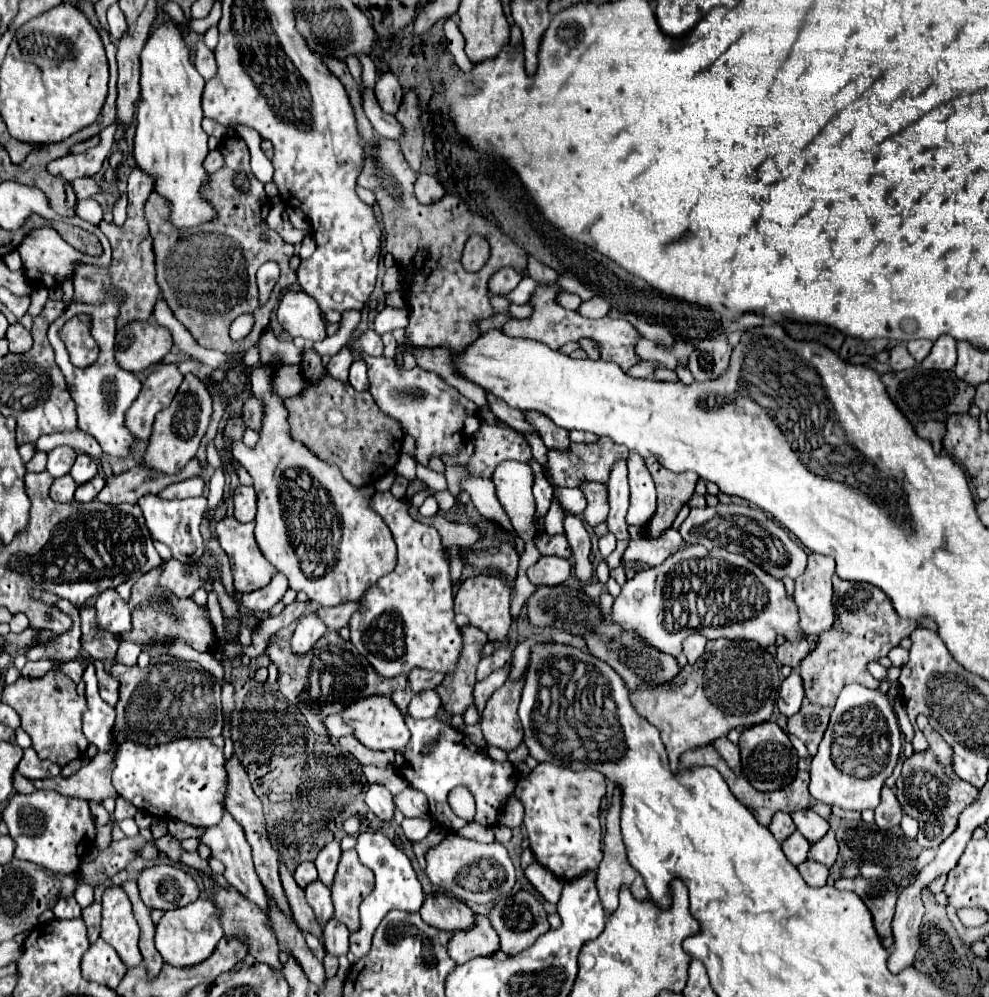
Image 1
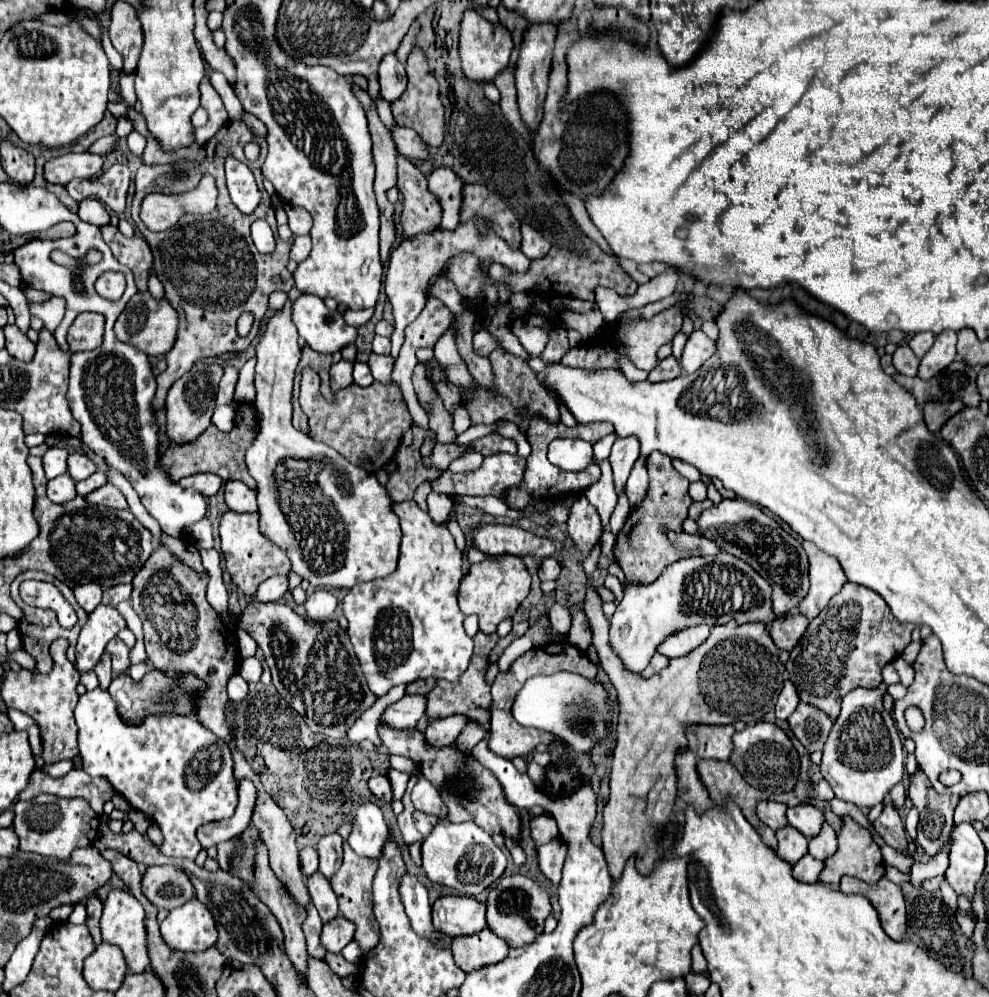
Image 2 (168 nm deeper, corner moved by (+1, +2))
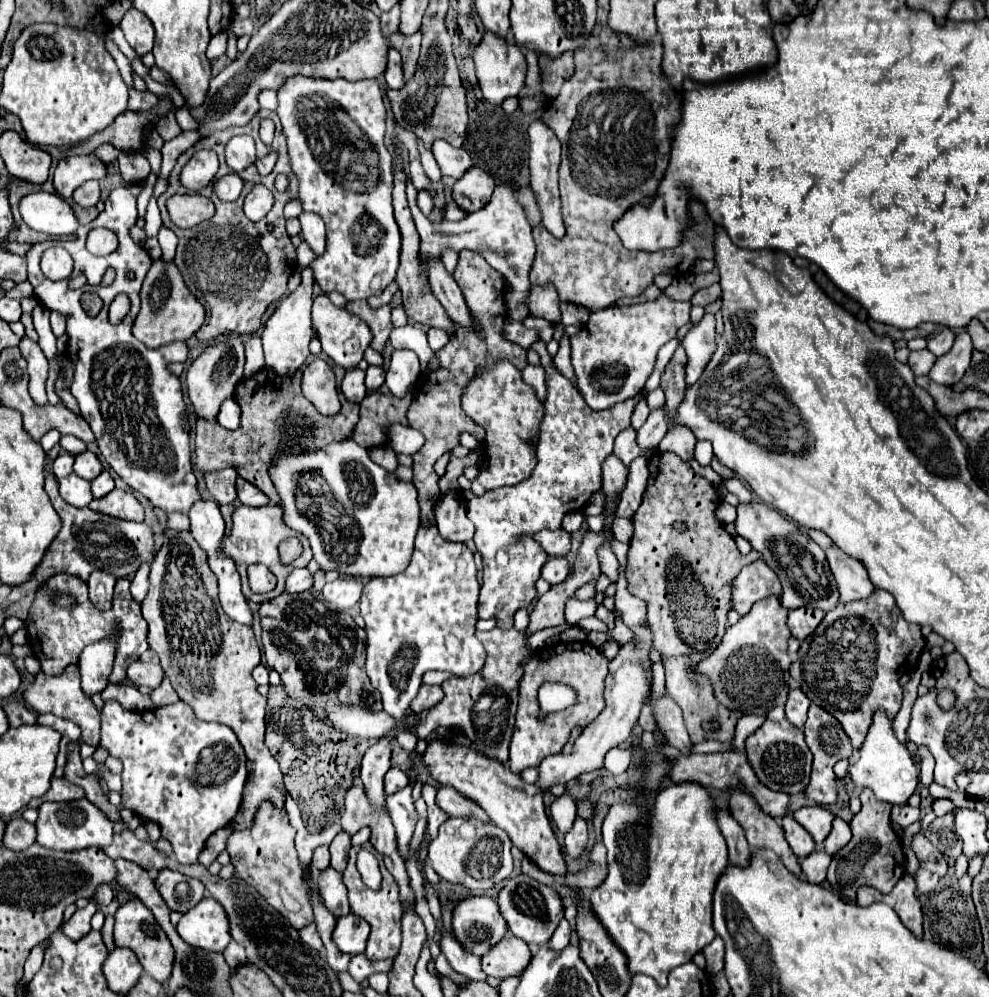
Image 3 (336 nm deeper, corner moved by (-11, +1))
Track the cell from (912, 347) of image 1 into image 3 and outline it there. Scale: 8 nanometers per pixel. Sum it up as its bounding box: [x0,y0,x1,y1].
[927,328,955,356]

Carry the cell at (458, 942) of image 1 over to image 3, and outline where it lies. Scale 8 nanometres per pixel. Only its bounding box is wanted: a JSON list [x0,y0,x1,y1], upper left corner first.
[483,936,533,980]

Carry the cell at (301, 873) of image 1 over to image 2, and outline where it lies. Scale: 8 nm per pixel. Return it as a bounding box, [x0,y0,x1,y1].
[299,847,317,877]

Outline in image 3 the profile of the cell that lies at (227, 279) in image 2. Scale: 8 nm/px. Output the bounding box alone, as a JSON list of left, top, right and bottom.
[157,110,297,342]

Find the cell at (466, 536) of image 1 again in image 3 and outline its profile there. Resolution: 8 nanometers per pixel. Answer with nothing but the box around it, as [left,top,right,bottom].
[533,528,571,556]

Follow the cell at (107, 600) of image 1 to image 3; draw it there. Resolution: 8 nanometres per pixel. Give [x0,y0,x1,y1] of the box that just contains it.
[77,640,115,696]

